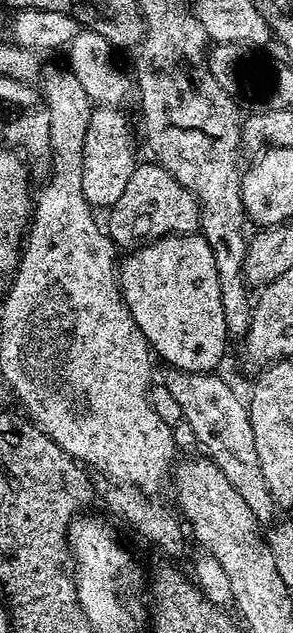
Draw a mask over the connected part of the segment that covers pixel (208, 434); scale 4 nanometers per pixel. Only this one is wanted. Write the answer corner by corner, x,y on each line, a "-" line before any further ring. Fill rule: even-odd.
168,367
167,373
161,376
161,382
173,394
173,398
181,405
183,422
193,428
195,443
210,459
215,461
216,466
233,482
233,490
245,498
245,506
253,510
253,514
261,522
267,522
277,515
277,509
273,502
273,494
269,494
269,486
265,486
265,474
261,474
261,462
257,454
257,445
253,442
253,426
251,425
251,413
248,405
219,377
219,374
210,372
186,372
180,368

